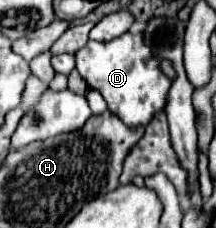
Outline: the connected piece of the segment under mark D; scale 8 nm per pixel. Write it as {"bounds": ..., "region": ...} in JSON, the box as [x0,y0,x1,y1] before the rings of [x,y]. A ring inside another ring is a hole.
{"bounds":[75,33,171,129],"region":[[[123,33],[113,41],[89,41],[83,49],[75,53],[77,71],[87,81],[89,89],[95,89],[107,101],[111,113],[121,117],[121,121],[135,129],[147,127],[151,119],[165,109],[167,93],[171,89],[171,79],[163,73],[159,59],[143,41],[143,33]]]}

